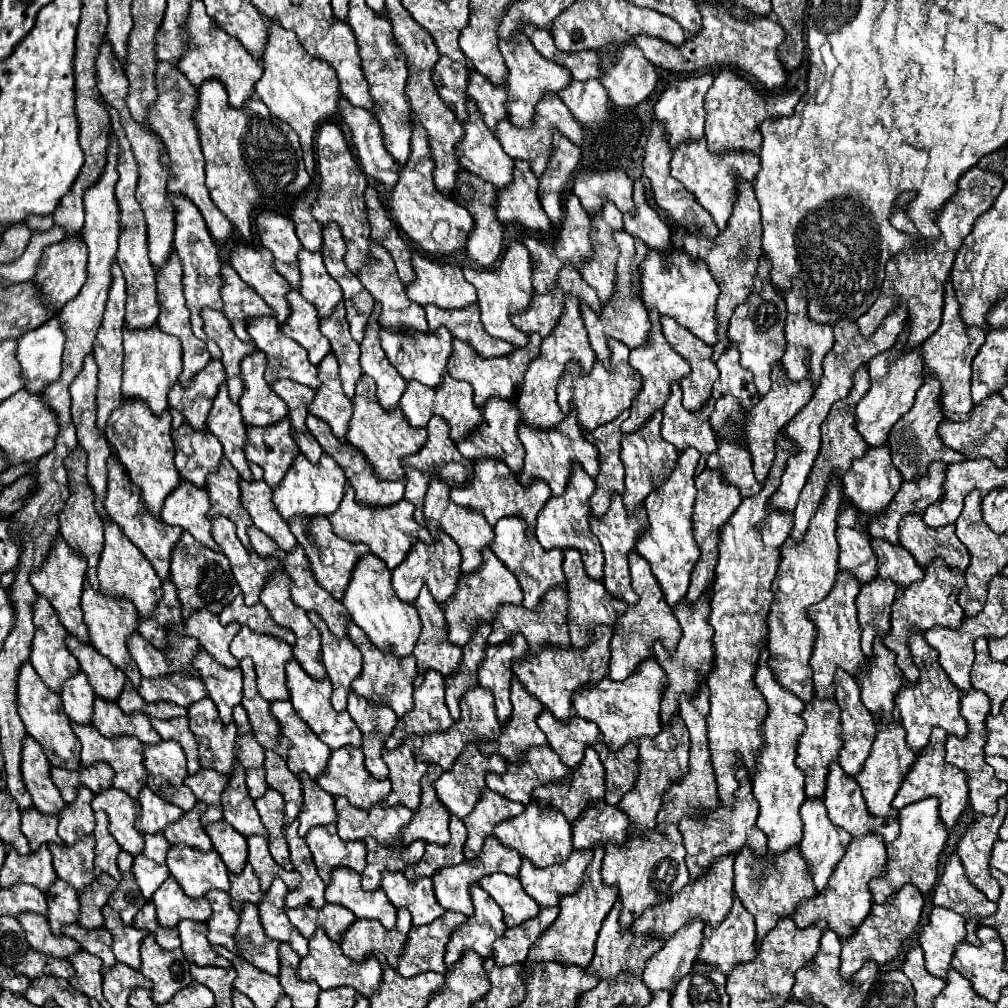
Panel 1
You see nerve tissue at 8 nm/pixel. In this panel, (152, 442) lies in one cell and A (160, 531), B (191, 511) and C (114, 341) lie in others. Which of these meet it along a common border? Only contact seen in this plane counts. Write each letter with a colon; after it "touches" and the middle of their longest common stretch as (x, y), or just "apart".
A: touches (135, 485)
B: touches (167, 496)
C: touches (110, 414)

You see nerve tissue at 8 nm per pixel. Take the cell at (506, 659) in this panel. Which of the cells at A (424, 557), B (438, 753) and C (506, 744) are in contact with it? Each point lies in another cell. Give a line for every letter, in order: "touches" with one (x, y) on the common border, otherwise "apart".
A: apart
B: touches (493, 699)
C: touches (510, 701)

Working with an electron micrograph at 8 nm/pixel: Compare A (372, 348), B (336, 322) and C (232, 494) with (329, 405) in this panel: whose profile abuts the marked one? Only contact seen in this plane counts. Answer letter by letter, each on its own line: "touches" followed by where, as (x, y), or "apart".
A: apart
B: touches (339, 376)
C: apart

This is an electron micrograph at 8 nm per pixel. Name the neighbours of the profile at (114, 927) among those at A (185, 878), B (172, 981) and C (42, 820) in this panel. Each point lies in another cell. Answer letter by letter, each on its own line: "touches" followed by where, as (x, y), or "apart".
A: apart
B: touches (140, 951)
C: apart

